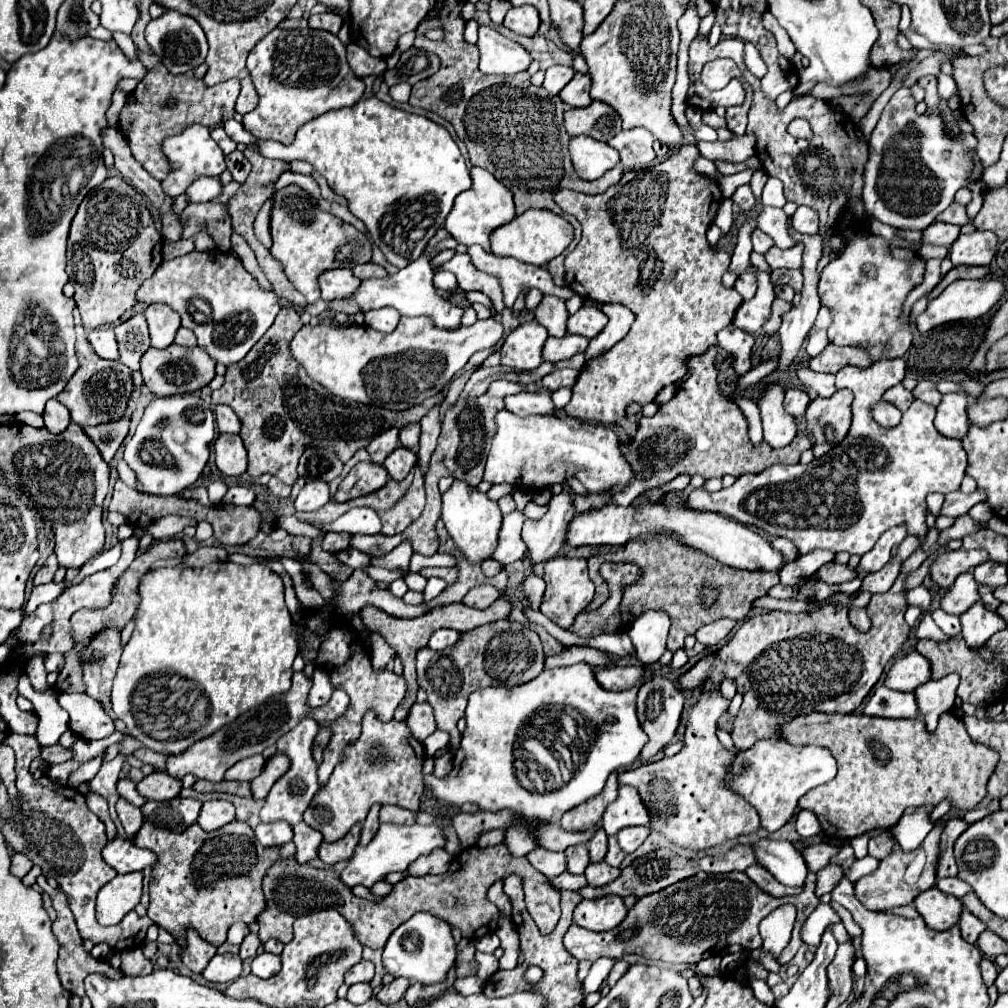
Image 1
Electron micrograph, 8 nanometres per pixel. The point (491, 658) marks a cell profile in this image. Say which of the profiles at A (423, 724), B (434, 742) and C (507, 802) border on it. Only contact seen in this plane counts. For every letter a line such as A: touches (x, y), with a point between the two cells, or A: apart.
A: touches (433, 713)
B: touches (449, 735)
C: touches (499, 686)

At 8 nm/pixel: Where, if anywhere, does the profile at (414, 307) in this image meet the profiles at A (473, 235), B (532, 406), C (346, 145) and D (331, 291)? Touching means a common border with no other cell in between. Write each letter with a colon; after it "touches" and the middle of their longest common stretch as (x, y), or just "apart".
A: touches (454, 238)
B: apart
C: touches (413, 261)
D: touches (357, 289)

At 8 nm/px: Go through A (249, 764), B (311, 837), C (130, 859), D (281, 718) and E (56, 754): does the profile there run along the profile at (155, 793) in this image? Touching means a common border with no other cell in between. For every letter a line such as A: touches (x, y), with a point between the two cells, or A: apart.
A: apart
B: apart
C: apart
D: touches (173, 775)
E: apart

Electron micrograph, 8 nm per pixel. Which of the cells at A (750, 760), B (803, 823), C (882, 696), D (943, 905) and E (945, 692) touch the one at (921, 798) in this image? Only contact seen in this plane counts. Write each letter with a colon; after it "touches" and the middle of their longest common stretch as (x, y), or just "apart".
A: touches (818, 745)
B: touches (815, 816)
C: touches (889, 717)
D: apart
E: touches (937, 722)

